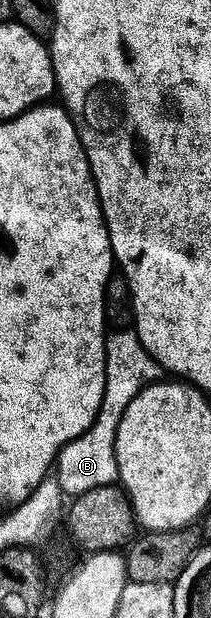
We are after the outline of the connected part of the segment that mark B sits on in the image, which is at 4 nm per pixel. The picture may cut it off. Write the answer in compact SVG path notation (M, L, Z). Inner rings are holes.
M132 330L117 331L108 336L105 340L105 392L103 393L103 401L93 424L75 441L71 441L63 448L56 464L55 478L61 486L62 496L68 497L70 500L77 500L92 490L103 489L118 482L117 478L117 458L115 457L115 437L119 433L119 425L123 421L123 413L127 413L127 405L131 405L131 401L135 401L135 397L139 397L139 393L143 393L145 387L149 387L152 383L158 382L162 378L163 368L157 364L155 360L147 353L147 349L143 349L143 345L138 341L136 334Z

